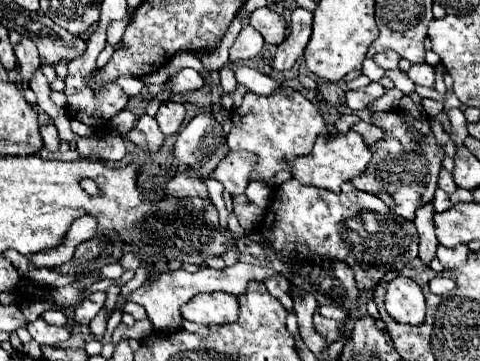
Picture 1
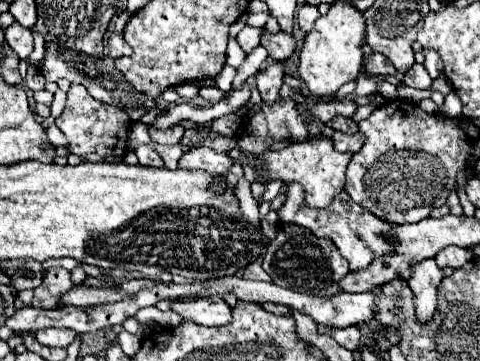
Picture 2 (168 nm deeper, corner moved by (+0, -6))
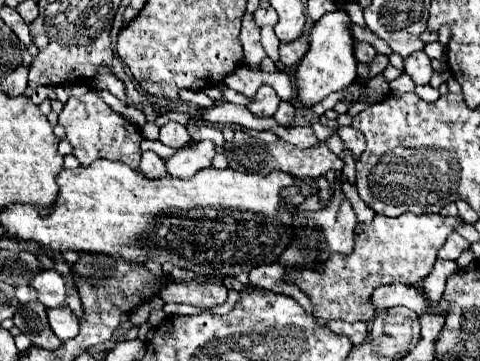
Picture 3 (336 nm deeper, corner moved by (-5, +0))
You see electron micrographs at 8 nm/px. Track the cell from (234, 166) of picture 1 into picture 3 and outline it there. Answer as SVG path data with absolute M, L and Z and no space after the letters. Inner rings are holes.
M200 141L200 143L188 145L184 149L178 149L172 157L164 159L164 163L166 163L168 175L178 177L178 179L188 179L194 173L198 173L198 169L210 167L214 155L216 155L214 143L212 141Z

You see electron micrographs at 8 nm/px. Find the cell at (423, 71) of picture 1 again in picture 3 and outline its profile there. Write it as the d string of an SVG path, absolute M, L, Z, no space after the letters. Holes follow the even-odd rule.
M424 51L412 53L410 57L404 59L404 71L412 77L412 81L416 85L426 85L432 77L432 65L430 65L430 57Z

